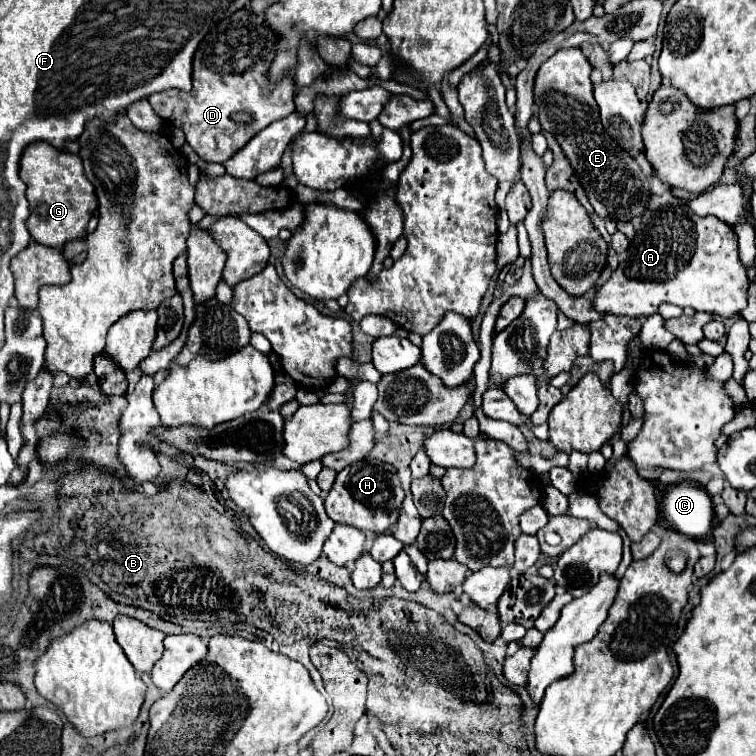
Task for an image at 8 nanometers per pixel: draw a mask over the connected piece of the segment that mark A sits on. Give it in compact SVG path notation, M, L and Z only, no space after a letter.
M670 190L662 196L650 196L640 230L626 254L628 258L620 262L610 280L596 288L592 308L600 314L612 312L646 318L658 312L660 304L670 302L734 318L746 308L750 280L738 258L738 238L732 226L714 216L696 216Z

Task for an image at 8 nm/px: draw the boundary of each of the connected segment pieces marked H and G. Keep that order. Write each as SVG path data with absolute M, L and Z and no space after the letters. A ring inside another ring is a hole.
M364 458L358 464L350 464L342 472L338 472L338 478L332 490L328 492L324 506L334 522L350 524L362 532L382 534L396 526L402 502L404 502L404 490L398 480L396 468L392 464L374 458Z
M46 142L30 144L26 146L26 152L22 152L20 178L28 186L26 198L30 202L30 216L26 226L36 242L62 248L66 242L86 236L86 224L98 208L98 202L94 186L84 176L82 162L76 154L58 150Z

